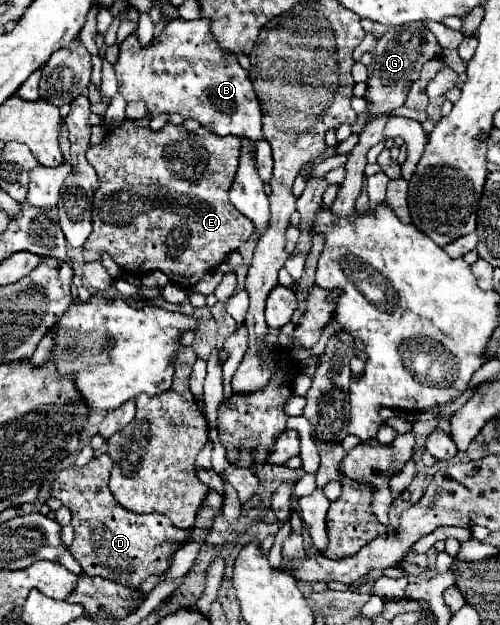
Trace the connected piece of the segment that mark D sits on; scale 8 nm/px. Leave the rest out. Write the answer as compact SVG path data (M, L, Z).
M103 452L83 468L63 468L53 482L51 496L59 498L73 514L71 522L75 528L75 540L69 546L69 552L79 560L83 572L87 576L103 576L129 588L137 588L147 576L161 574L169 568L171 554L175 552L177 544L187 538L187 532L175 528L169 522L169 518L161 514L141 516L127 512L123 506L115 502L111 492L101 490L101 494L93 496L83 494L85 500L67 500L67 478L109 478L111 466L113 464L109 454Z

